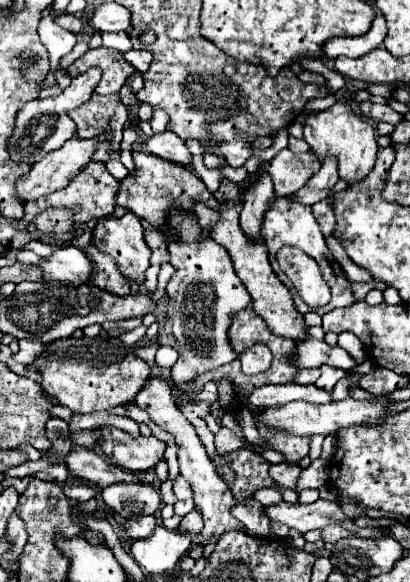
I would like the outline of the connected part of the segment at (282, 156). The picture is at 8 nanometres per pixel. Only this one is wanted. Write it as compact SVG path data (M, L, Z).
M280 150L270 162L262 164L262 172L266 172L274 182L274 194L276 196L292 196L298 192L308 178L318 172L320 160L314 156L314 152L300 154L298 160L292 160L292 150Z

